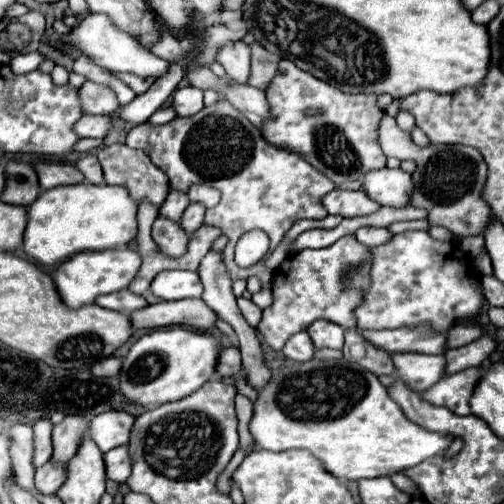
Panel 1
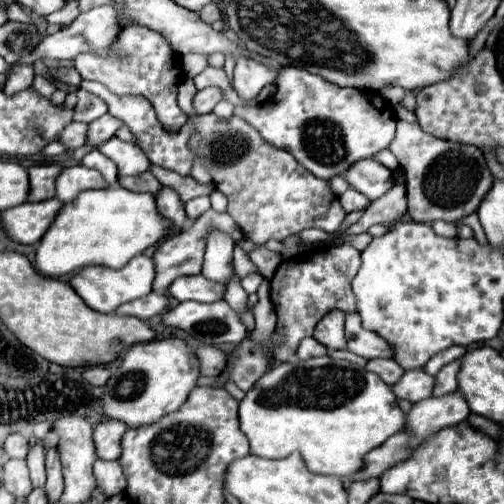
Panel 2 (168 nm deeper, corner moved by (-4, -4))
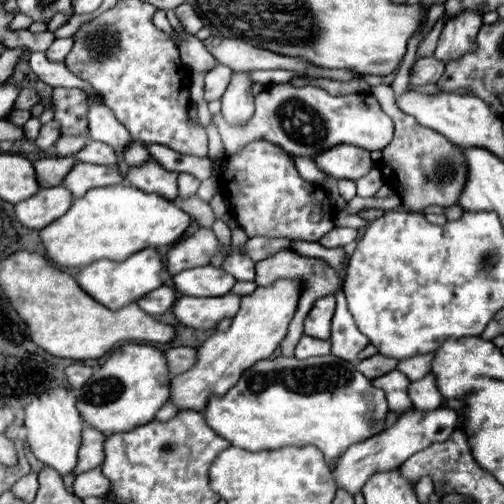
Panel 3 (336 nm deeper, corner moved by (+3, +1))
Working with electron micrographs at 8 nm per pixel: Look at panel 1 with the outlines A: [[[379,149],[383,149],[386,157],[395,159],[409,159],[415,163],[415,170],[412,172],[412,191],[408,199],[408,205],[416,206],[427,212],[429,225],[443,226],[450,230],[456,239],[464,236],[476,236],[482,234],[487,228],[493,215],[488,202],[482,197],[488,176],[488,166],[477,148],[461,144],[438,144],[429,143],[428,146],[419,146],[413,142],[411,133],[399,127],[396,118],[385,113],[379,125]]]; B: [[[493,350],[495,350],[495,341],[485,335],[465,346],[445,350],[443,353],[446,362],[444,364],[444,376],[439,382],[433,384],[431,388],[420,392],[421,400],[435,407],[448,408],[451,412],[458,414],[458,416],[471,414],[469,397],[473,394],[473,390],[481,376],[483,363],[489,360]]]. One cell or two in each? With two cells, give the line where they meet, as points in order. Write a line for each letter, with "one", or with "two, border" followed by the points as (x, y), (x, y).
A: one
B: two, border (481, 367), (469, 367), (456, 373), (444, 375)

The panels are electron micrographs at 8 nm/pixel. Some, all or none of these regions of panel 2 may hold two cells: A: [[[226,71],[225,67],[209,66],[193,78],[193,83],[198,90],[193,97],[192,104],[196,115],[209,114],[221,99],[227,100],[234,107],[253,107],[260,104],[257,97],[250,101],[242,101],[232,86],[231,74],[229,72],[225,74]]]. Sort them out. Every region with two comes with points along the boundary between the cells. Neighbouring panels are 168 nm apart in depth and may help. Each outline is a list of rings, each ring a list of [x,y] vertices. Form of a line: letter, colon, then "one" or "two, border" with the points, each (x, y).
A: two, border (198, 90), (214, 86), (222, 94), (223, 98)

